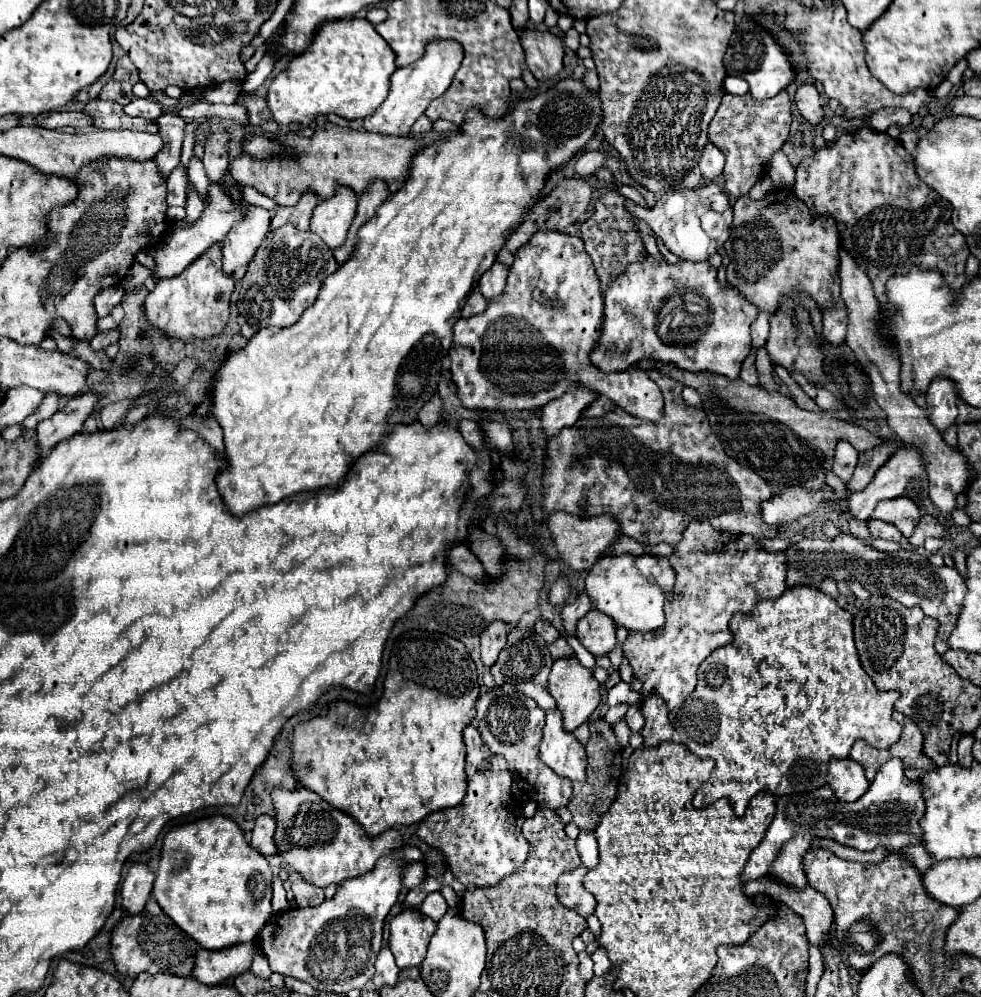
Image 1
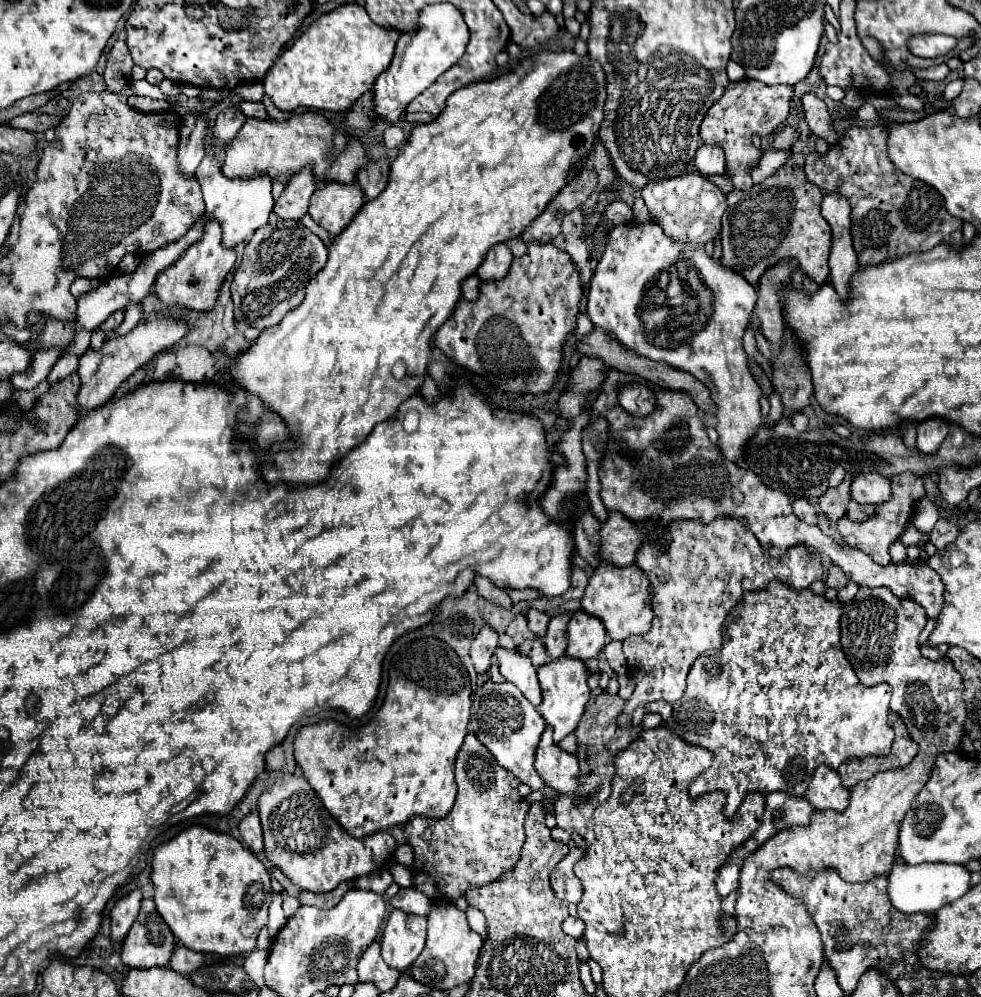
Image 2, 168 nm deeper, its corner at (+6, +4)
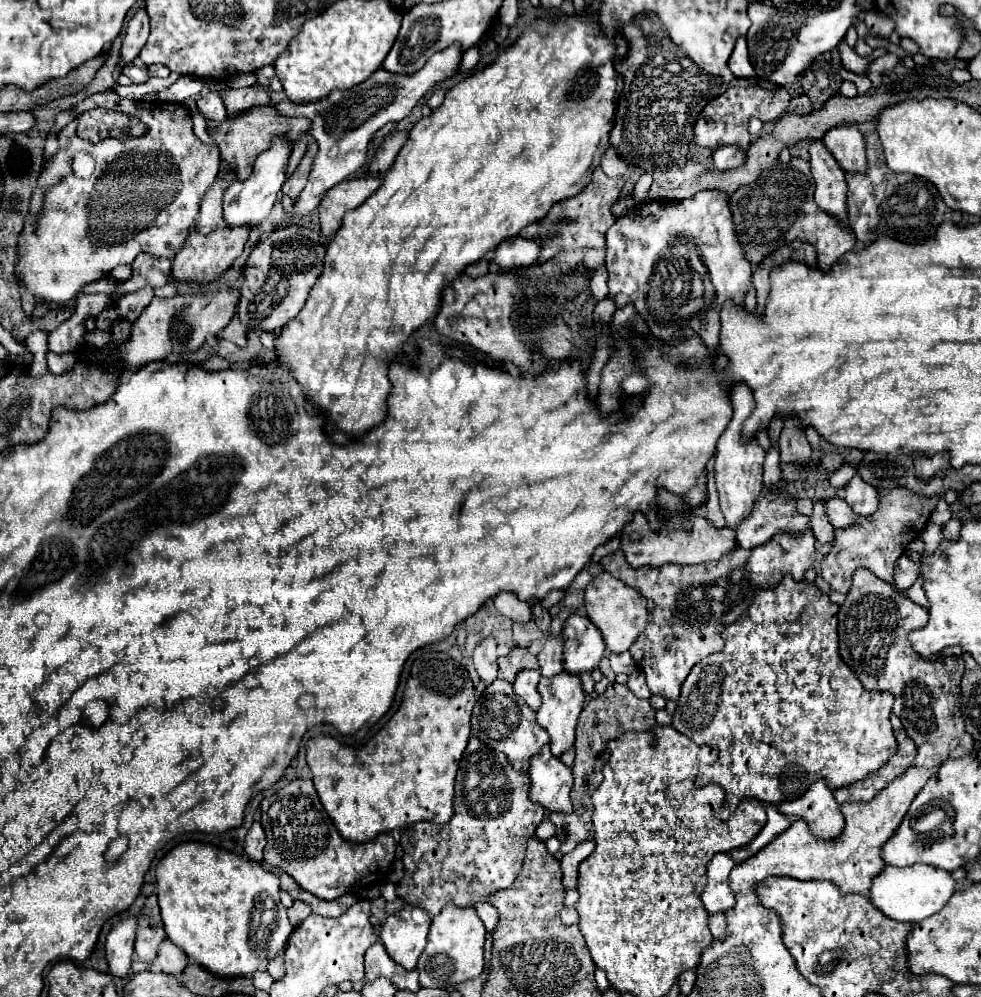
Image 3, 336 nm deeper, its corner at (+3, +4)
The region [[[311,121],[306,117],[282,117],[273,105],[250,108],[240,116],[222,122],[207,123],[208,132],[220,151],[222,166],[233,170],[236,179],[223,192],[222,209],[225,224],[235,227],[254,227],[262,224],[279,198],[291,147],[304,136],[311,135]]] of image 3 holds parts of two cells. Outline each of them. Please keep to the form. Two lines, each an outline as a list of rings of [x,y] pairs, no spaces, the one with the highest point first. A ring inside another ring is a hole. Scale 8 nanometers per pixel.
[[[273,105],[250,108],[240,116],[222,122],[207,123],[208,132],[215,140],[220,151],[222,166],[233,170],[237,180],[247,180],[259,154],[265,152],[276,137],[283,137],[290,146],[294,146],[304,134],[311,135],[311,121],[306,117],[282,117],[276,113]]]
[[[276,137],[265,152],[259,154],[247,180],[233,180],[223,192],[222,209],[225,224],[230,229],[235,227],[254,227],[262,224],[279,198],[284,181],[286,166],[291,154],[291,146],[283,137]]]

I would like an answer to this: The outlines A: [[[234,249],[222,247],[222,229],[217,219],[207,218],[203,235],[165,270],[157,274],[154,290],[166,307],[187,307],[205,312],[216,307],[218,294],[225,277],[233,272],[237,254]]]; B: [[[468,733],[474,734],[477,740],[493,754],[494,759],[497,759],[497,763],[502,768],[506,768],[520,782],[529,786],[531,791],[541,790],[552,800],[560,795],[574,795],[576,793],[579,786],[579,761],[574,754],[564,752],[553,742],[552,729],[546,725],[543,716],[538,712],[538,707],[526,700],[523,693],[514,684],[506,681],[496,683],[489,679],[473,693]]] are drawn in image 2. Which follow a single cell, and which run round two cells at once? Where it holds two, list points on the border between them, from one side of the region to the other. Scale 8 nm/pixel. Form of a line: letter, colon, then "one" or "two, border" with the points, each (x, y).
A: one
B: two, border (546, 725), (536, 747), (533, 765), (542, 781), (559, 795)

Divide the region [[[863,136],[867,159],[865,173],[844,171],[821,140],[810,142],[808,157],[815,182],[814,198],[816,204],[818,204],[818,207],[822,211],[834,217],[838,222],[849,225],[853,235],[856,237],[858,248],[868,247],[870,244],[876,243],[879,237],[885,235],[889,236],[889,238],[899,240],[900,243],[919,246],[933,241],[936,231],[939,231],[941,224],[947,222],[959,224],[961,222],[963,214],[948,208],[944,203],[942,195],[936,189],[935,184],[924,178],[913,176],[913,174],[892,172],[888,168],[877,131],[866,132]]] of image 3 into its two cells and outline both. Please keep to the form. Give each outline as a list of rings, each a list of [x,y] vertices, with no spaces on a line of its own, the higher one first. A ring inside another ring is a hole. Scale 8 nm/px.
[[[877,131],[866,132],[863,136],[867,159],[865,173],[845,171],[848,225],[856,237],[858,248],[868,247],[885,235],[900,243],[919,246],[933,241],[941,224],[961,222],[963,214],[948,208],[935,184],[913,174],[892,172],[888,168]]]
[[[821,140],[810,142],[808,161],[814,177],[814,198],[822,211],[843,224],[849,223],[845,171]]]

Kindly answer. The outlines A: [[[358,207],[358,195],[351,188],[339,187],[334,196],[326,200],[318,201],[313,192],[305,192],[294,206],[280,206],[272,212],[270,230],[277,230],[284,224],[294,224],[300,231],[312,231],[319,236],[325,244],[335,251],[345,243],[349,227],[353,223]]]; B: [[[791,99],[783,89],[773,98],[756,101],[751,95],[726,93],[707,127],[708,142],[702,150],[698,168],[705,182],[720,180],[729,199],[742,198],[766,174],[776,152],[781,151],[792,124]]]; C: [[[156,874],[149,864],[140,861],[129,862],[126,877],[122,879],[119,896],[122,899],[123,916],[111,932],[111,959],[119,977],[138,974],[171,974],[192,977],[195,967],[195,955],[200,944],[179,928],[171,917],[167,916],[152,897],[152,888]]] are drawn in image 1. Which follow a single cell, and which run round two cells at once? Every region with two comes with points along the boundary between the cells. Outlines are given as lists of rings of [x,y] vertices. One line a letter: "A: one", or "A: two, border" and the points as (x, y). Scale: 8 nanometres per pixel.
A: two, border (318, 201), (310, 215), (310, 230)
B: two, border (708, 141), (723, 154), (724, 163), (720, 180)
C: two, border (151, 896), (141, 911), (134, 914), (124, 913)

